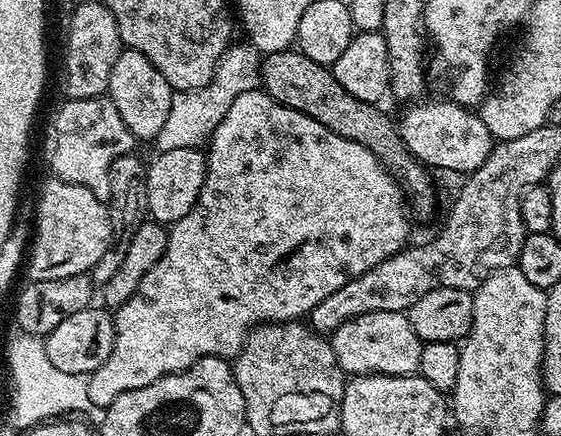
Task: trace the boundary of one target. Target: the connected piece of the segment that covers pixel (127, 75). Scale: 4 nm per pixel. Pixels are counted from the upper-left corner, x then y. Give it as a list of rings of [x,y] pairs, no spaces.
[[[122,49],[119,60],[115,60],[115,68],[111,68],[111,80],[107,96],[115,104],[123,124],[133,133],[134,139],[149,138],[156,140],[159,128],[167,121],[167,112],[171,109],[171,100],[175,91],[167,80],[163,80],[163,72],[143,56],[143,52]]]

